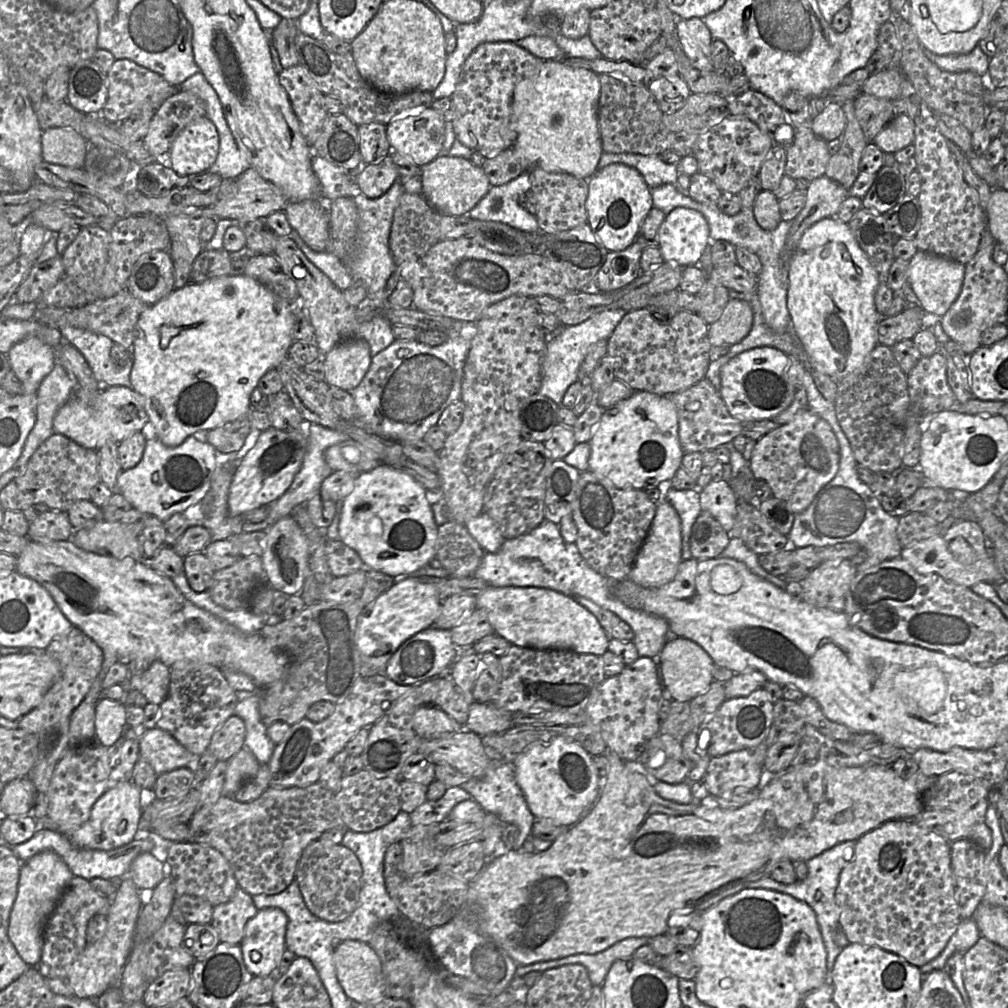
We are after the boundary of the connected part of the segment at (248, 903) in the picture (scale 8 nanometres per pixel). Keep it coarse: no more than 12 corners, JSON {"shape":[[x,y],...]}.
{"shape":[[238,887],[213,908],[210,924],[220,942],[240,944],[257,912],[252,895]]}

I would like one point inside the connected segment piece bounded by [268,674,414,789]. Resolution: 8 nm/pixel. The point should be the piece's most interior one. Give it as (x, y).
(297, 760)

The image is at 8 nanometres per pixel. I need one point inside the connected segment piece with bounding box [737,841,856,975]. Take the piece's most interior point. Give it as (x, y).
(817, 890)

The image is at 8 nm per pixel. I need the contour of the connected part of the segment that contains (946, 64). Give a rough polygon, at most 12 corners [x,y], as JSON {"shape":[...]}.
{"shape":[[979,46],[967,54],[937,55],[930,61],[947,72],[972,71],[984,77],[990,58]]}

